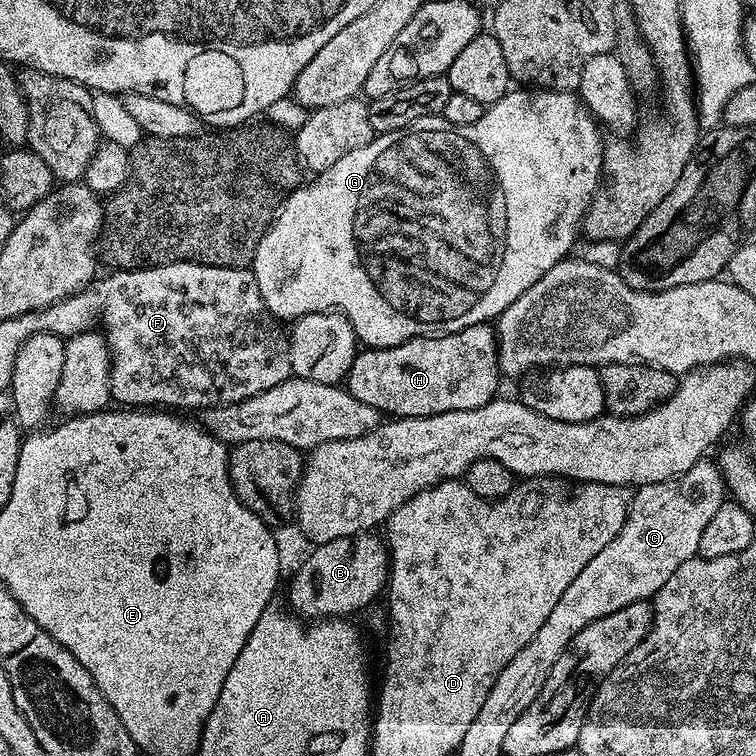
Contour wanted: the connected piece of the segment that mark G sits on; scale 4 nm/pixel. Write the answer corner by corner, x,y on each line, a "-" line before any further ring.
510,90
498,102
487,105
482,118
471,126
454,126
454,122
446,122
443,115
437,114
418,118
414,123
393,132
373,135
369,144
358,146
358,150
350,150
350,154
342,154
334,166
312,178
309,184
301,183
287,193
264,237
258,242
250,265
261,296
276,319
294,322
306,314
335,310
347,316
361,345
389,348
415,336
457,332
466,326
495,321
518,297
526,294
526,290
530,290
530,286
534,286
534,282
538,282
546,270
565,259
578,239
584,215
604,171
605,141
600,140
602,128
576,92
520,91
524,92

